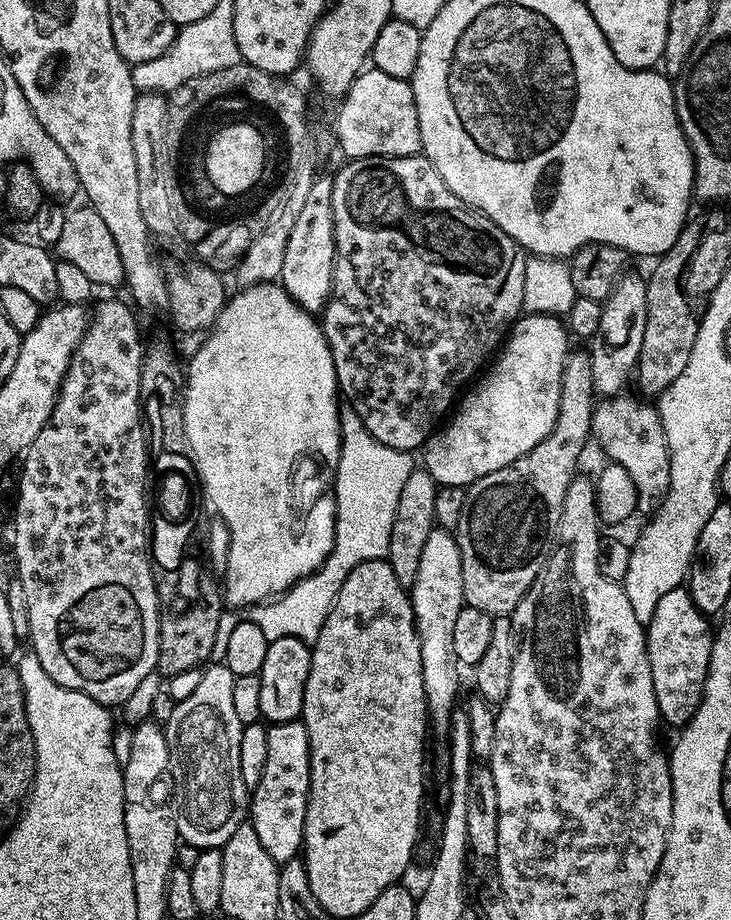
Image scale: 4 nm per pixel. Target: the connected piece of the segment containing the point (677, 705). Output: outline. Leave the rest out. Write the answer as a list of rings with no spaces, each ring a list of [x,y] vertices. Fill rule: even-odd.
[[[681,586],[670,590],[670,594],[666,594],[658,602],[658,607],[654,609],[654,618],[650,618],[650,622],[646,626],[646,635],[648,638],[648,657],[650,658],[650,674],[654,678],[654,698],[658,702],[658,710],[660,711],[660,720],[668,723],[675,730],[683,729],[684,725],[690,722],[690,718],[698,710],[701,700],[704,699],[704,683],[708,677],[708,667],[710,666],[710,654],[712,653],[712,637],[714,635],[713,625],[708,625],[708,620],[702,613],[696,609],[696,604],[692,601],[693,593],[687,587]]]

